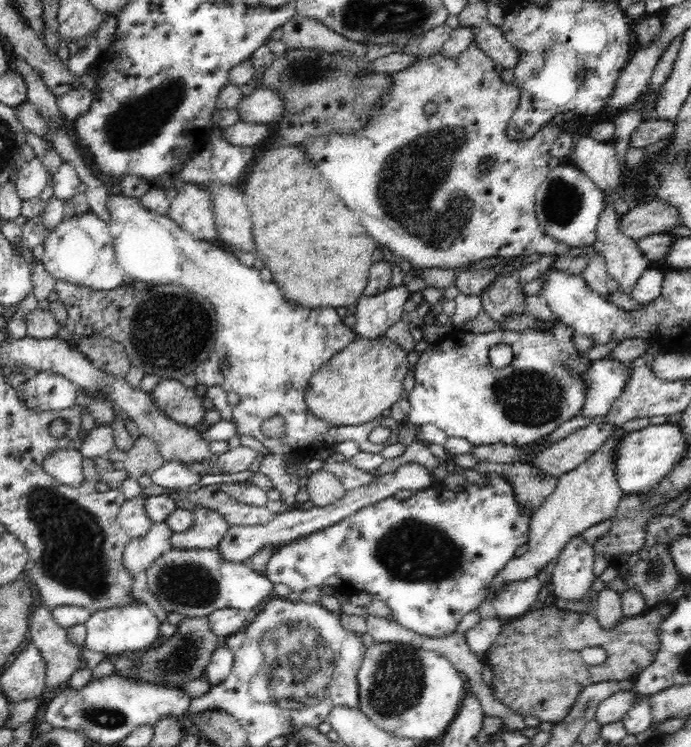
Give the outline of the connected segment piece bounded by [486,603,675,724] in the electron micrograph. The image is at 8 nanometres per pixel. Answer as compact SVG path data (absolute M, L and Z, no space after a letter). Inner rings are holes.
M661 604L656 608L651 608L643 615L639 615L636 617L624 617L614 628L610 630L605 630L595 618L593 613L589 614L578 614L578 612L570 612L570 610L560 610L556 605L543 606L537 605L534 610L528 611L526 615L523 615L519 619L509 620L506 622L496 638L494 645L488 653L486 653L486 661L487 665L493 671L493 679L491 684L491 691L493 692L494 698L499 700L502 704L505 704L514 715L519 715L524 718L528 715L535 715L536 719L542 722L549 722L551 724L560 723L568 714L570 713L570 708L574 706L574 702L576 702L576 697L586 686L590 686L590 684L598 684L598 682L620 682L620 680L626 679L634 679L634 677L641 671L646 669L648 666L651 666L654 663L654 660L657 658L659 654L659 627L662 622L666 621L666 618L672 614L675 610L675 604ZM586 647L600 647L606 650L608 653L608 659L600 666L589 666L582 659L582 650Z

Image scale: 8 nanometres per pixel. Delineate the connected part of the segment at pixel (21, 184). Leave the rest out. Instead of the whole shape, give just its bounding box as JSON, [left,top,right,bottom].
[13,157,50,201]

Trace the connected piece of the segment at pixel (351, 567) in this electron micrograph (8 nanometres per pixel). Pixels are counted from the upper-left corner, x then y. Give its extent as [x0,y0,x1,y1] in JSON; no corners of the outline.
[264,473,531,637]

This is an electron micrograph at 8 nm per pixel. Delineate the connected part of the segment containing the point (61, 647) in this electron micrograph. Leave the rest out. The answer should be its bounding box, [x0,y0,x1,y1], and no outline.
[30,606,86,693]

